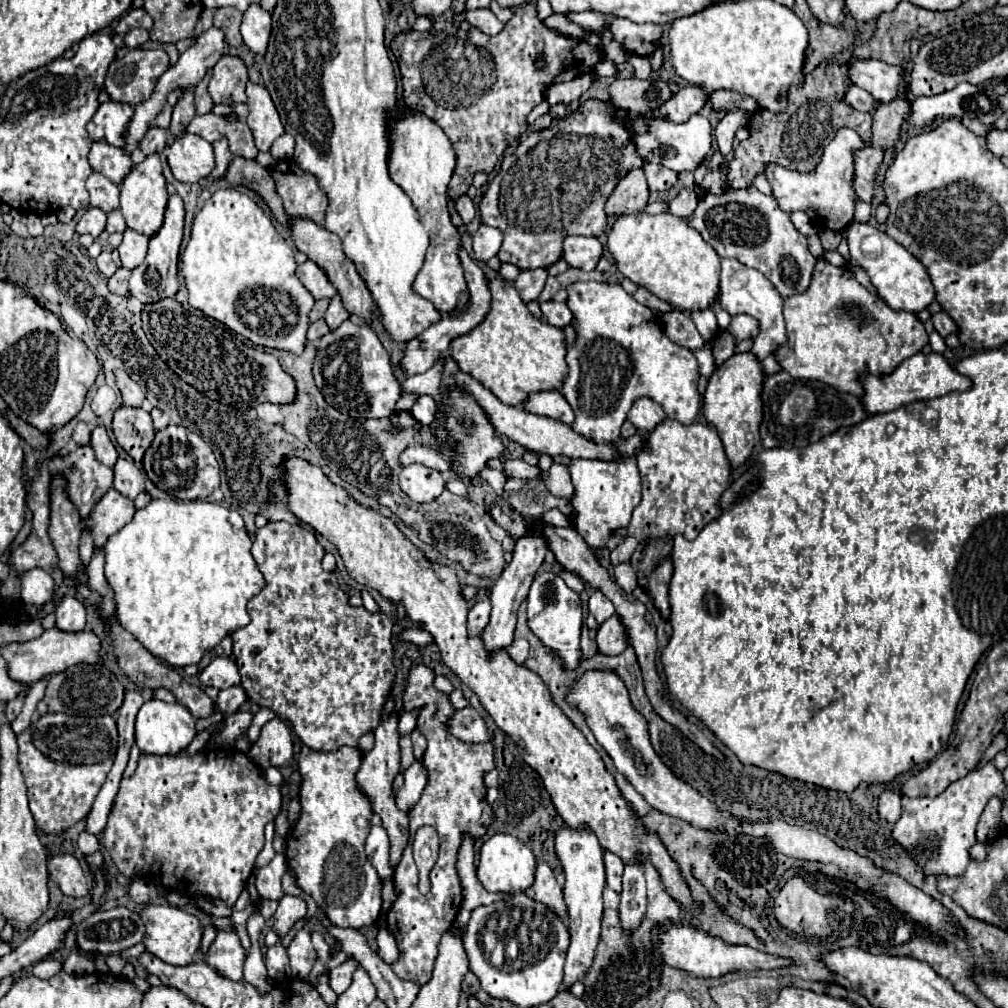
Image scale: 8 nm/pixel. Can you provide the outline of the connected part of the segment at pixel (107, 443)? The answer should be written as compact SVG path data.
M95 426L93 434L91 434L91 448L95 450L95 456L99 462L103 462L105 466L113 466L117 462L117 450L113 446L113 442L109 440L107 432L103 426Z

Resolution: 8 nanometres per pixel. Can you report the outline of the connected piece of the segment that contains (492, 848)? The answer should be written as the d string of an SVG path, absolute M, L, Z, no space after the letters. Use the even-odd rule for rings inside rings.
M495 834L483 842L479 850L479 864L477 864L477 878L487 892L525 892L533 884L533 866L535 856L527 844L519 838L509 834Z

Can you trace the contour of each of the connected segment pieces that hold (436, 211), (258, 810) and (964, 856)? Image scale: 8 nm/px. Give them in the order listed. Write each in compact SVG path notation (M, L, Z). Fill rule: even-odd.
M397 108L397 114L391 122L391 156L389 156L389 174L391 180L403 188L403 192L411 198L413 206L417 208L421 220L429 228L431 246L425 256L425 264L421 272L415 278L413 290L435 304L439 312L452 312L460 310L469 302L469 291L463 266L459 260L459 248L461 248L461 234L453 226L449 210L447 210L447 184L455 170L455 154L449 138L445 138L445 132L423 114L411 114L409 110L403 112L403 108Z
M209 750L209 752L197 752L193 756L149 756L149 754L141 754L139 758L139 766L135 770L135 774L127 780L121 780L121 788L119 794L115 798L113 810L109 814L109 822L107 828L103 832L103 846L109 852L109 856L113 858L113 862L117 862L117 868L121 874L133 878L135 870L141 868L143 874L155 882L161 882L165 888L177 888L181 892L189 892L191 896L209 896L209 898L221 898L225 904L233 906L235 900L239 898L241 890L245 888L247 878L251 876L251 870L255 866L255 858L263 848L263 830L265 824L275 820L275 816L281 810L281 792L279 786L269 786L259 768L243 754L243 752L219 752L219 750Z
M993 760L983 764L981 768L969 772L965 778L949 784L947 790L935 798L909 798L903 796L903 814L893 826L893 840L905 848L913 860L923 868L925 874L935 876L961 876L965 874L967 864L971 862L969 848L977 842L975 826L985 808L985 804L997 796L1003 798L1005 794L1005 780L1001 770L995 768Z

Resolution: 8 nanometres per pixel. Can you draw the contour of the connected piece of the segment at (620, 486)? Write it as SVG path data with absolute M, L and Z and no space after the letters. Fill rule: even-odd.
M621 458L613 462L571 460L569 472L575 484L575 498L571 502L577 514L573 516L573 526L589 546L601 548L607 544L615 528L629 524L631 512L641 500L641 476L637 462L635 458Z

